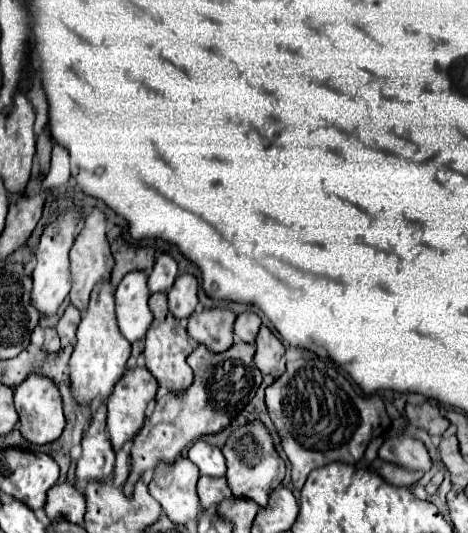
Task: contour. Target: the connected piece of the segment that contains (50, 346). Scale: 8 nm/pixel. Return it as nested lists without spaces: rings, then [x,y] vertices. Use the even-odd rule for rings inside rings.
[[[48,327],[48,329],[46,329],[46,341],[44,341],[42,349],[44,349],[46,353],[56,353],[56,351],[60,349],[58,333],[56,333],[56,329],[54,329],[54,327]]]

